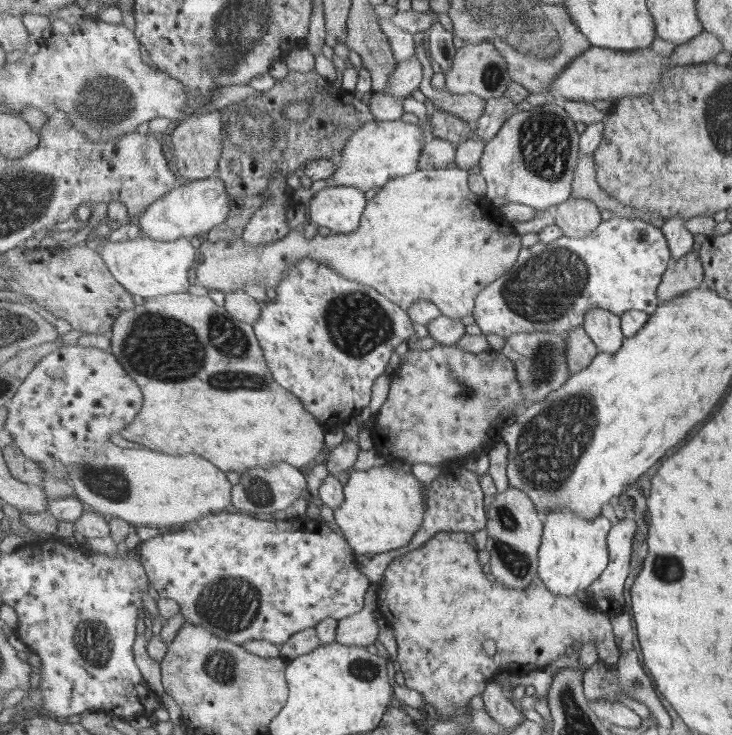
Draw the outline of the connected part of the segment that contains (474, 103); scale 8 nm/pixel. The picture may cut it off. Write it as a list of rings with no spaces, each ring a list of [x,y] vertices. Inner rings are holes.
[[[421,44],[415,47],[414,57],[419,58],[419,62],[423,66],[423,80],[421,80],[418,88],[419,97],[429,99],[443,112],[451,112],[451,114],[471,123],[477,122],[481,115],[485,114],[487,104],[481,96],[471,93],[453,94],[448,91],[437,90],[435,86],[431,86],[430,79],[434,73]]]

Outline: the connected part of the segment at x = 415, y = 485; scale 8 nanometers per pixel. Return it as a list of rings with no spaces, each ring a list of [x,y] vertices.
[[[387,464],[364,471],[355,469],[350,473],[344,485],[345,501],[333,511],[333,515],[357,557],[397,550],[413,540],[425,514],[421,488],[427,491],[427,484],[421,482],[413,471],[403,471]]]

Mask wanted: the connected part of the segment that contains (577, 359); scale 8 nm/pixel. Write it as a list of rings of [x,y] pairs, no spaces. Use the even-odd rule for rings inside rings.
[[[584,326],[574,327],[568,333],[567,365],[569,365],[570,374],[574,375],[591,366],[600,350]]]

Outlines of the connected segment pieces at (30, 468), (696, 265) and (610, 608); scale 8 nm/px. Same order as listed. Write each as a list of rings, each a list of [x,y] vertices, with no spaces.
[[[11,442],[5,445],[1,452],[3,452],[5,464],[7,464],[9,472],[13,474],[13,478],[32,485],[41,484],[44,477],[43,465],[39,461],[27,457],[17,443]]]
[[[690,251],[685,257],[677,258],[673,266],[661,277],[661,286],[657,287],[657,297],[663,301],[679,297],[688,290],[703,286],[704,267],[697,254]]]
[[[628,516],[612,526],[608,536],[608,550],[610,553],[610,562],[605,572],[591,585],[585,592],[595,611],[600,611],[606,615],[614,615],[617,612],[623,612],[627,607],[625,597],[625,585],[631,572],[632,555],[634,552],[633,540],[640,527],[634,520],[629,520]]]

